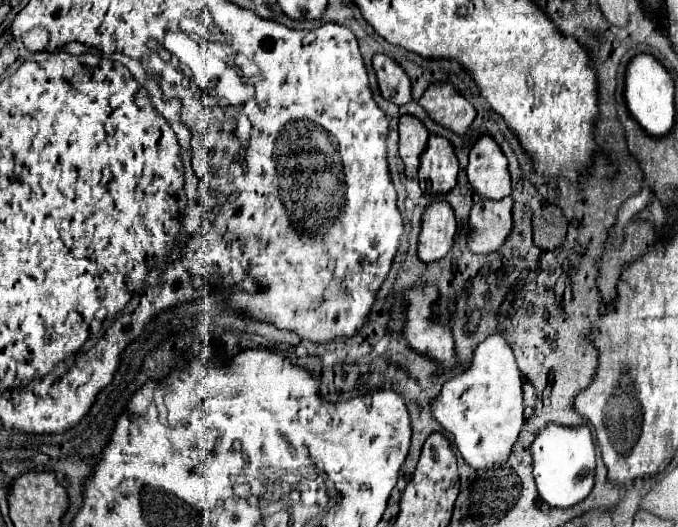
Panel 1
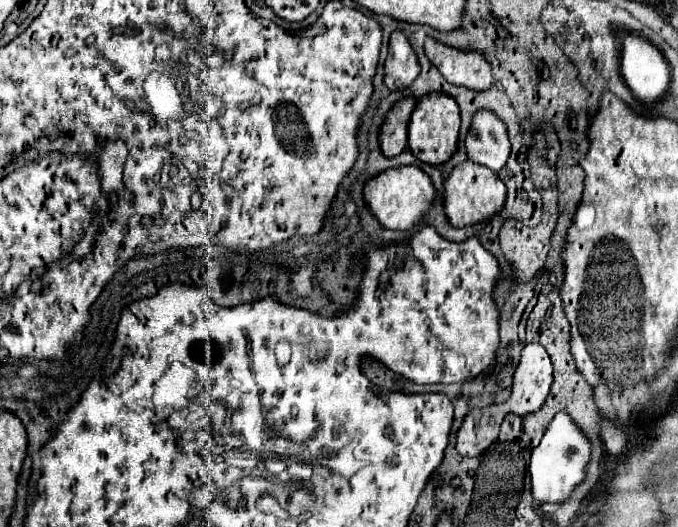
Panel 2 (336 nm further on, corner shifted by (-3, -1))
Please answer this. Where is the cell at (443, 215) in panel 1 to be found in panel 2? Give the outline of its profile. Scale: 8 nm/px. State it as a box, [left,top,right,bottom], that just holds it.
[365,165,435,231]

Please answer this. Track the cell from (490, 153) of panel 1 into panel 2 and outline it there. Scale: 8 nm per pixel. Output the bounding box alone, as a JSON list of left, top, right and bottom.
[465,111,511,173]

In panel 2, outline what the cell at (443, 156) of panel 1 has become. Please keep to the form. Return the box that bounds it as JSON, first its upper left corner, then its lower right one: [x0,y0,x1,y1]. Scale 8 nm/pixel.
[409,93,459,167]

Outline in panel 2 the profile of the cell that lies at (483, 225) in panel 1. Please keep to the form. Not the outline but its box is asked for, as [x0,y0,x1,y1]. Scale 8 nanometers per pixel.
[445,161,507,227]

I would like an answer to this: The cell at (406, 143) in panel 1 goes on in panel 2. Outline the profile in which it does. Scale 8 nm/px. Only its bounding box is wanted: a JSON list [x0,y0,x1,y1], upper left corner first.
[379,97,417,157]

